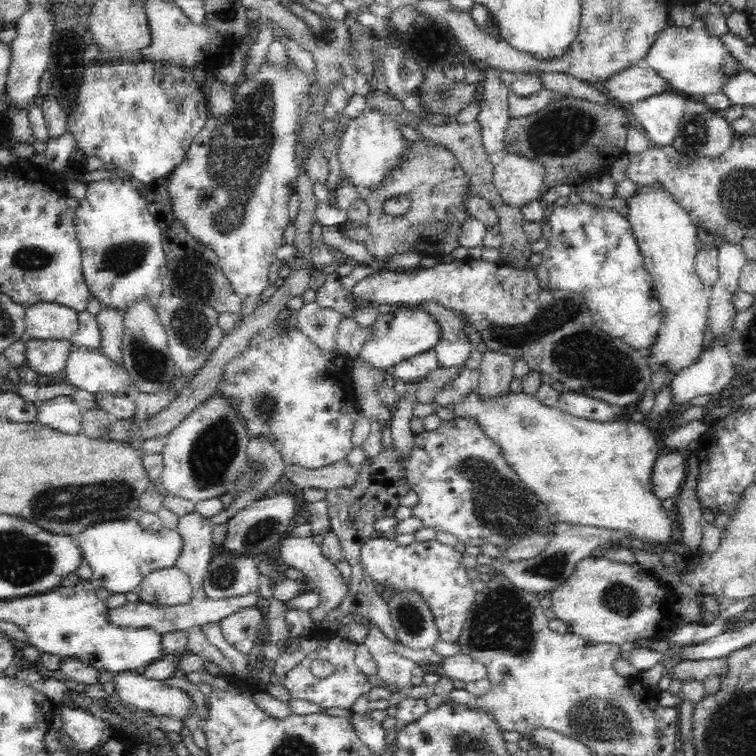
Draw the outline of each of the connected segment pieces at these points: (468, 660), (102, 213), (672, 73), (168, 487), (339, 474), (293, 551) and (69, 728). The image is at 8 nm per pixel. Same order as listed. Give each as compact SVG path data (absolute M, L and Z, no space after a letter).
M458 653L454 656L445 656L438 669L443 676L465 683L476 683L488 678L486 665L476 662L467 654Z
M112 176L86 182L86 196L79 201L80 204L73 215L82 251L84 279L90 287L90 292L98 298L101 305L118 307L122 312L133 300L145 296L157 297L166 290L163 283L166 276L166 254L160 242L162 234L158 222L150 213L148 202L142 198L142 188L144 183L129 176Z
M698 20L688 28L669 26L659 32L643 65L656 70L674 89L703 98L723 93L729 82L746 71L726 49L721 37L710 33Z
M209 397L166 436L163 472L159 478L164 490L171 496L195 503L234 490L236 478L248 465L248 443L243 421L233 413L231 401Z
M340 460L340 462L316 469L286 465L284 479L290 480L298 488L323 488L328 491L352 486L356 480L357 472L358 468L346 460Z
M291 535L288 538L284 538L281 542L279 557L284 566L299 570L306 579L312 581L312 586L319 590L319 606L308 611L312 624L315 625L320 624L325 617L328 617L328 614L336 611L344 602L344 598L350 595L351 589L349 582L344 579L343 573L338 570L332 560L328 559L328 556L321 550L321 546L314 543L312 537L298 538Z
M60 704L58 708L63 720L63 732L72 738L77 751L89 751L101 745L104 726L107 726L104 719L86 709Z

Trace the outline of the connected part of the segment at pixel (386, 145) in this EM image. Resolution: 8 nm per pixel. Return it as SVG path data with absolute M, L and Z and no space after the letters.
M366 109L364 113L362 113L362 114L360 114L360 116L358 116L358 118L350 119L348 122L347 129L339 137L339 145L340 146L337 148L338 159L340 162L340 170L341 170L341 173L344 174L344 176L345 176L345 179L344 179L345 183L349 180L349 182L351 182L354 186L360 185L360 186L364 186L364 187L373 187L374 185L376 185L378 182L380 182L381 178L396 163L399 162L401 152L403 151L404 146L405 146L404 140L406 140L406 138L404 138L404 135L401 133L398 122L396 120L393 120L393 118L391 118L391 116L389 116L389 115L384 115L384 114L378 113L376 111Z

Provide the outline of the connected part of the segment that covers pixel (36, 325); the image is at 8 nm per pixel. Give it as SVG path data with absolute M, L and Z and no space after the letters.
M37 302L25 312L25 331L32 339L69 341L78 332L78 311L57 302Z

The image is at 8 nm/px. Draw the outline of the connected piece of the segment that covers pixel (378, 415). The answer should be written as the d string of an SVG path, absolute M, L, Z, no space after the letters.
M360 356L354 359L351 382L360 405L360 414L370 417L371 420L376 418L382 428L385 428L391 420L392 411L381 405L376 389L378 376L379 370L374 365L364 361Z

